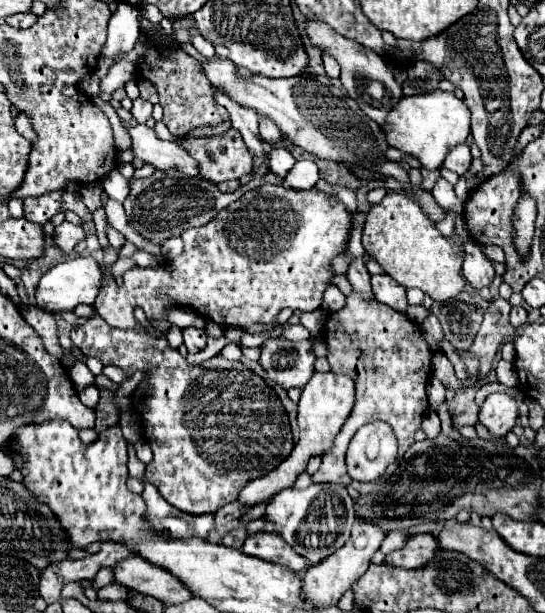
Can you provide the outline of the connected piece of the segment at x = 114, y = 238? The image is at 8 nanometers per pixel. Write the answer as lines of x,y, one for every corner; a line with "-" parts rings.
111,226
107,228
107,236
109,236
109,244
111,244
111,246
113,246
113,250
119,254
119,252
121,252
121,248
123,248
123,244
127,242
127,240
125,240
125,236
123,236
121,232
117,232
117,230
113,230

